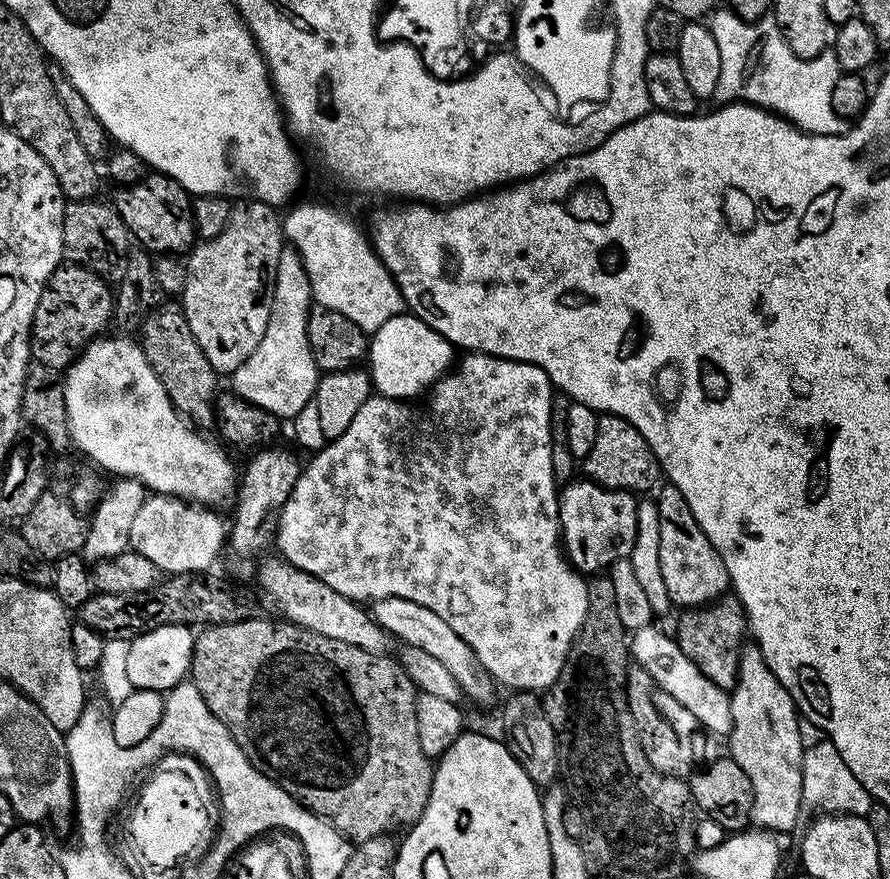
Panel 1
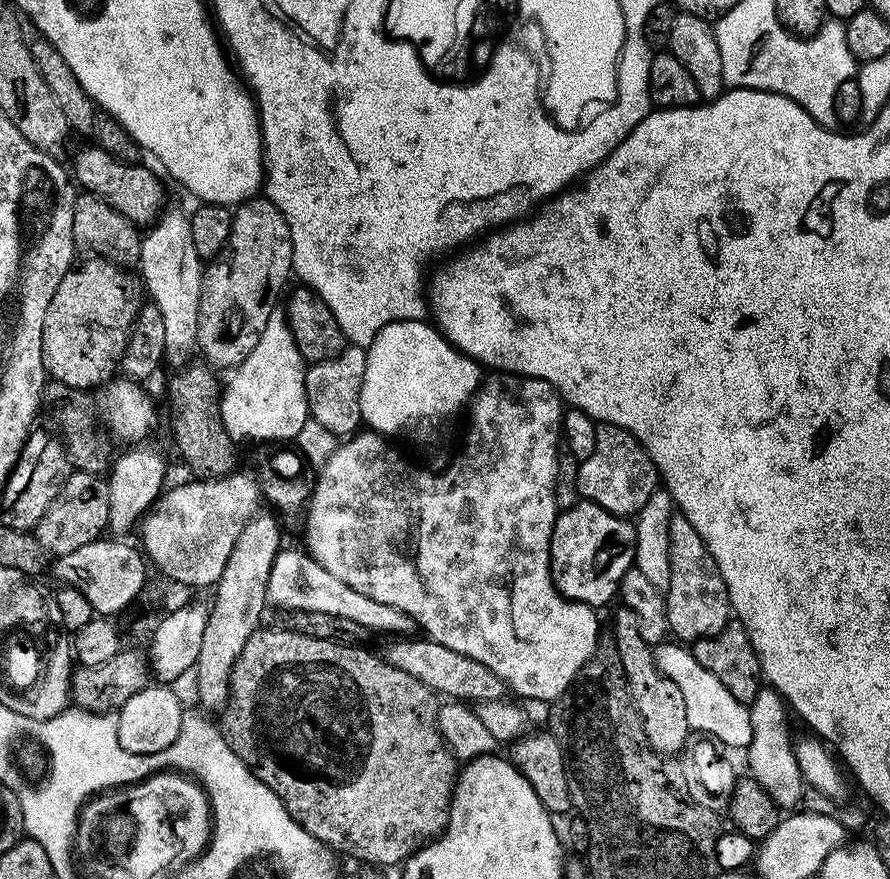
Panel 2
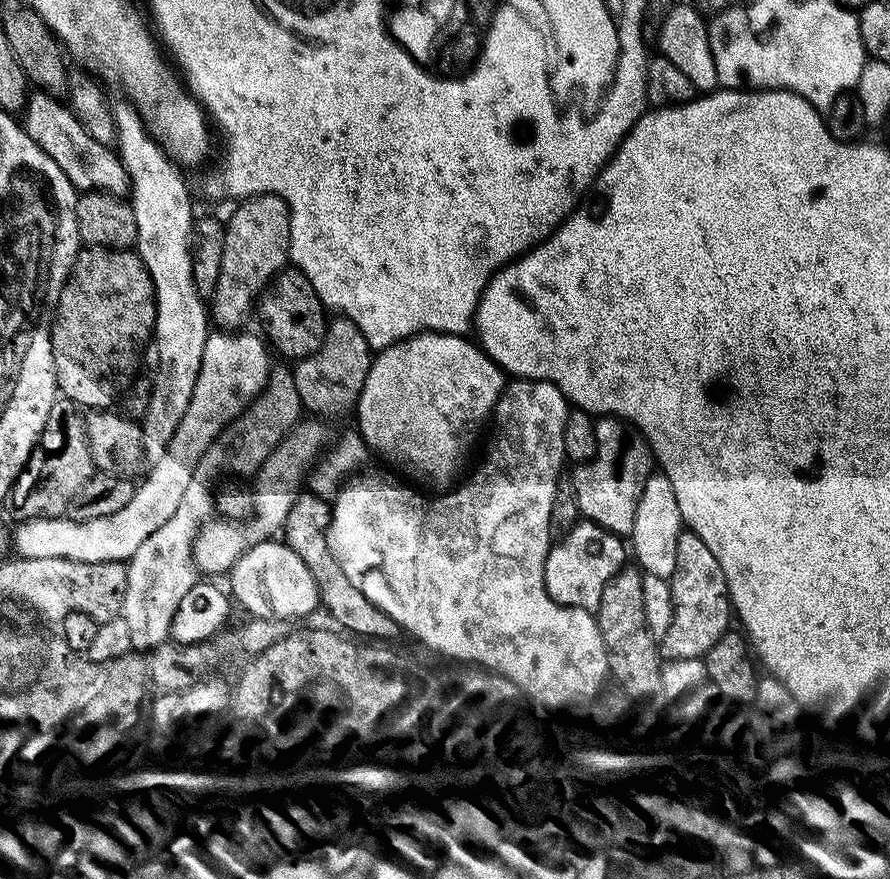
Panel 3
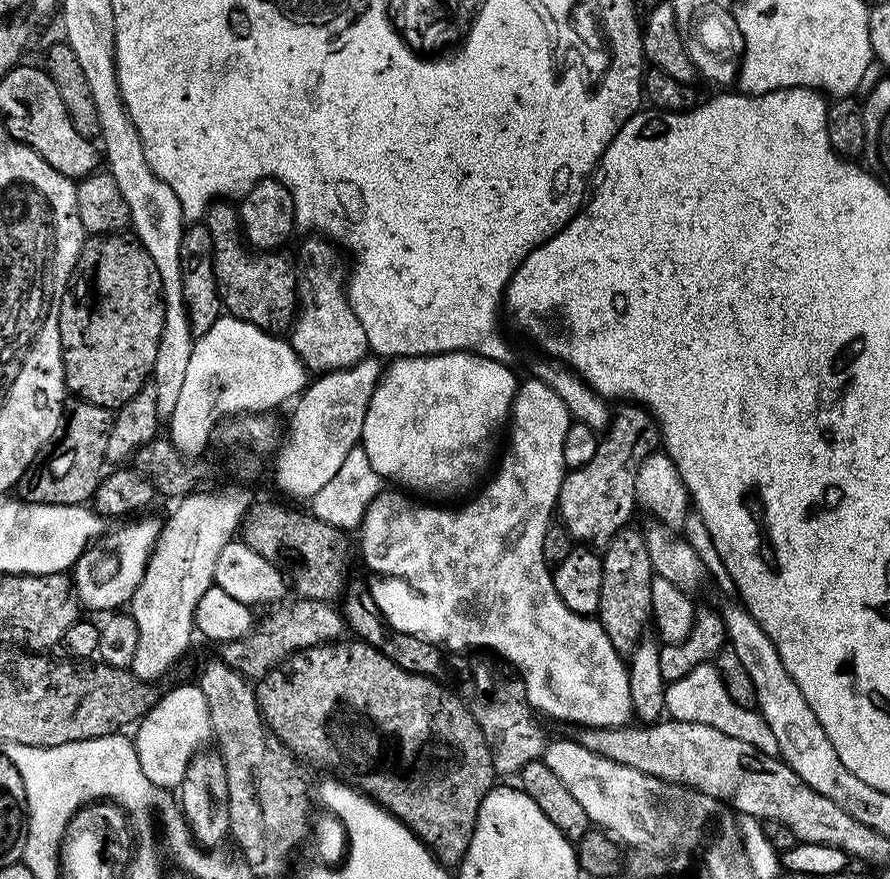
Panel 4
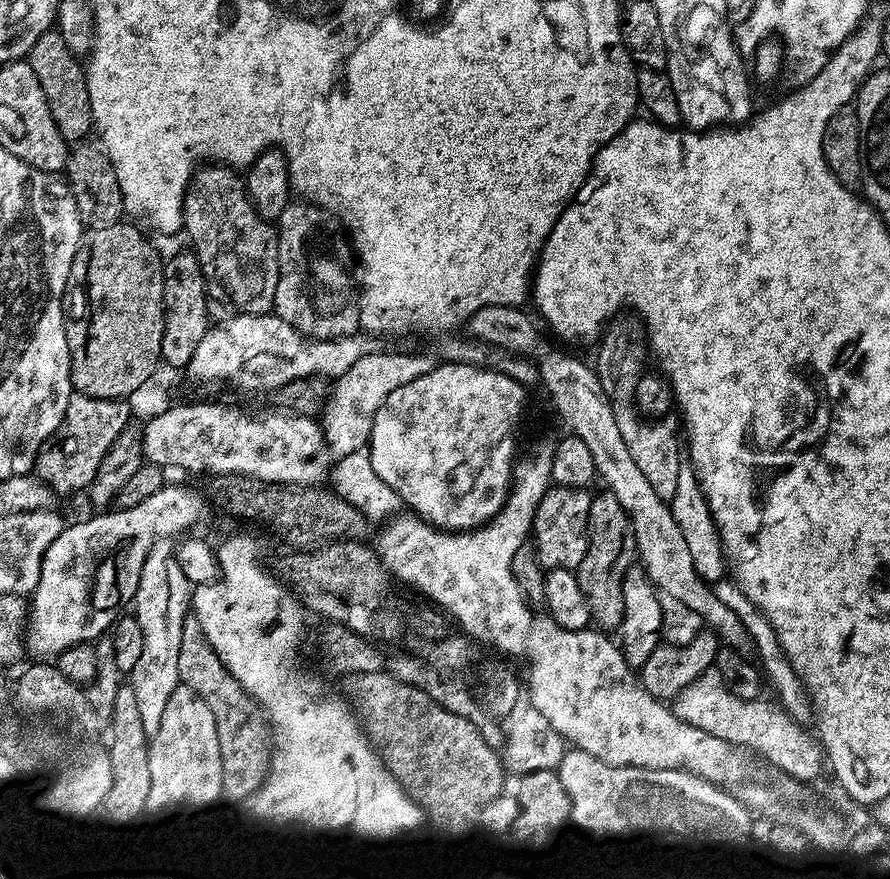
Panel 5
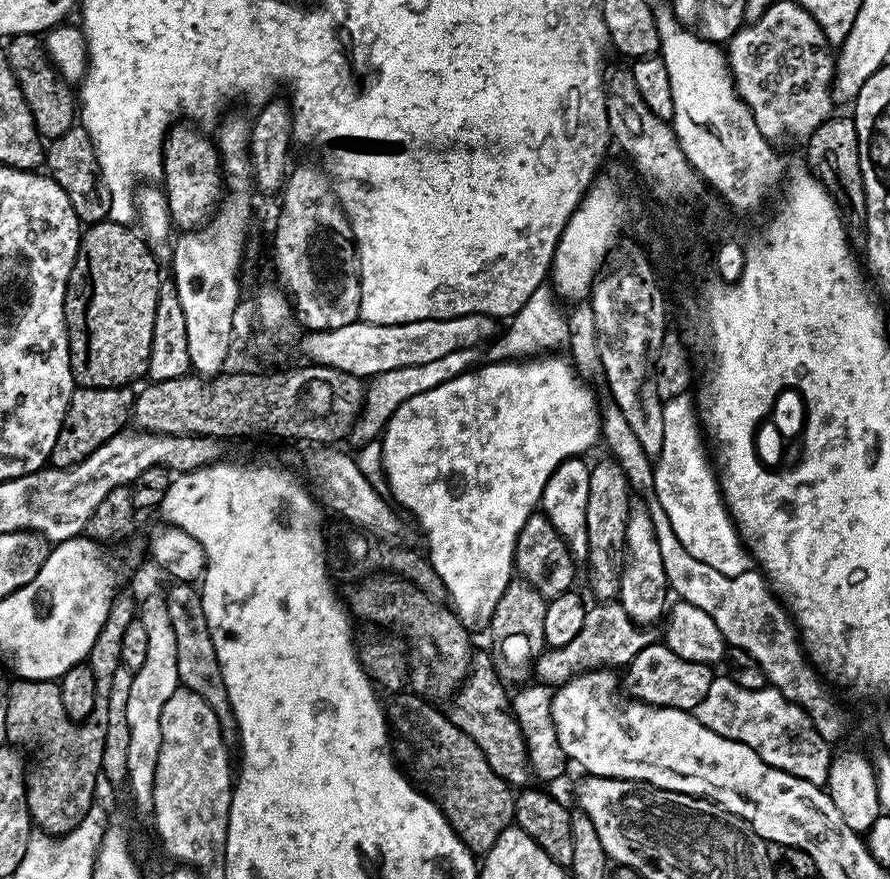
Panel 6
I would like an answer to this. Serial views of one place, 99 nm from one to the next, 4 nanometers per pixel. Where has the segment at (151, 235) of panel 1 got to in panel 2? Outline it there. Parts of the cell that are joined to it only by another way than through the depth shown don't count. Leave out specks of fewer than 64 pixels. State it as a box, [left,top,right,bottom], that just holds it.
[70,142,161,226]

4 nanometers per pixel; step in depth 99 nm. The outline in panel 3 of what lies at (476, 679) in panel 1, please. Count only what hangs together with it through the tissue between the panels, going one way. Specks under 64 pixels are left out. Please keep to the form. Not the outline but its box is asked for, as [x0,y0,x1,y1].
[228,538,321,621]

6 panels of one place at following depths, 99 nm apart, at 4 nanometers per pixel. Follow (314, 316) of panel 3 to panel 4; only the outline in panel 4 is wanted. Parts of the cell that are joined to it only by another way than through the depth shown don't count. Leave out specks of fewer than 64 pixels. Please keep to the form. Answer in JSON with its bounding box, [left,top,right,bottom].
[206,203,298,334]

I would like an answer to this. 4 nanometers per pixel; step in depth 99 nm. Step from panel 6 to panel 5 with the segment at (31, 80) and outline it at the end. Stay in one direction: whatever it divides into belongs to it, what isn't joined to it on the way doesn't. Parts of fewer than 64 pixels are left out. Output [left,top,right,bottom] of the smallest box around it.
[26,30,93,144]

